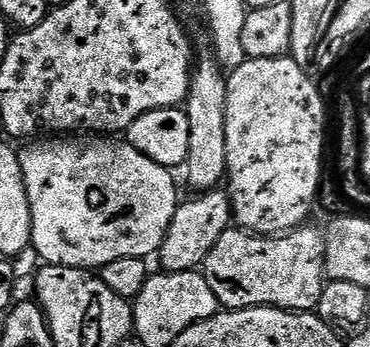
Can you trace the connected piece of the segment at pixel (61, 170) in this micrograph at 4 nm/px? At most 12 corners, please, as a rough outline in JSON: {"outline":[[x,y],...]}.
{"outline":[[115,136],[19,150],[31,246],[94,271],[150,259],[174,173]]}

